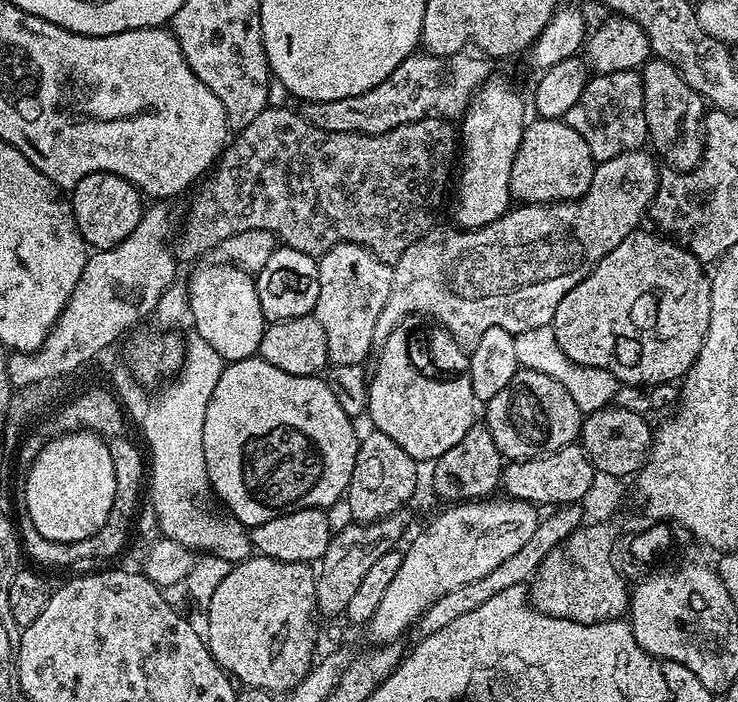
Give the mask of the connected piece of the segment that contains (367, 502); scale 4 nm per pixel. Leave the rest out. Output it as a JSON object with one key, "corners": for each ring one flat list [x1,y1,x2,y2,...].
{"corners":[[375,430,369,431,369,436,366,435,361,439,360,445,358,446,358,458,354,462,354,474,350,478,348,483,348,491,346,493,346,499,350,504,350,514,352,515,353,521,356,522,371,522,374,520,381,520,383,516,389,516,395,512,401,511,405,506,404,503,411,498,416,492,416,468,418,468,417,461,410,458,410,454,406,454,406,450,402,450,402,446,398,446,398,442,394,442,394,438,386,438,386,434,377,432]]}

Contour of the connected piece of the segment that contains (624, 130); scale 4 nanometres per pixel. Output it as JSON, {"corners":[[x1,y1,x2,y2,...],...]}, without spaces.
{"corners":[[639,71,593,75,589,79,588,85,582,90,578,102,574,102,574,106,570,106,566,123,574,130,578,130,578,134,582,134,586,146,590,146,590,154,598,162,609,160,623,152,643,149,648,140,648,127,646,126,646,110,644,109,644,95]]}

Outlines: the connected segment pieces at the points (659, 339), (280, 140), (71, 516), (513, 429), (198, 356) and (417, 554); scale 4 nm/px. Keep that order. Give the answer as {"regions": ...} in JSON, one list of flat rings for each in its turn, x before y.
{"regions":[[[637,230,630,233,626,238,622,238,622,242,618,242,618,246,614,246,614,250,610,250,610,254,606,254,606,258,602,258,595,264,590,270,590,274,586,274,586,278,582,278,582,282,578,282,578,286,574,286,574,290,570,290,566,294,566,298,562,298,562,302,558,302,558,310,551,322,554,334,566,355,579,364,585,364,591,368,601,368,610,374,614,374,621,385,655,386,679,381,688,373,688,367,695,362,698,350,706,338,706,330,710,326,712,281,705,265,698,258,694,258,694,254,690,254,687,250,681,248,675,240,667,239,655,231,652,231,653,233,644,231]],[[275,106,266,107,262,110,262,114,258,114,258,118,254,118,254,122,250,122,250,126,239,129,235,133,234,139,225,147,218,161,218,167,207,177,208,185,197,194,188,217,182,220,182,227,178,232,178,240,180,236,179,259,199,261,204,258,199,258,199,256,204,256,207,252,209,255,222,242,226,242,226,238,234,234,242,234,246,230,270,230,276,234,277,241,281,245,294,250,302,250,302,254,310,254,319,258,339,244,360,244,363,248,369,248,387,264,395,265,396,260,402,258,402,254,406,254,406,250,410,250,414,242,418,242,427,232,431,232,437,223,436,211,439,210,440,203,444,200,444,187,448,184,448,163,451,160,453,163,458,156,458,132,454,124,452,128,452,124,451,119,433,114,423,116,422,119,412,124,391,128,377,136,364,136,360,132,318,130,318,126,306,122,299,111,292,109,291,112,288,108,275,108]],[[77,430,74,432,65,432,58,436,53,436,51,440,43,445,44,448,37,454,28,464,28,477,22,486,22,499,26,502,26,506,30,506,30,518,34,518,34,528,47,540,52,540,55,544,66,544,69,546,80,546,88,540,99,534,106,526,106,522,110,518,110,510,114,506,114,494,116,493,116,467,114,466,114,458,109,441,103,436,91,430]],[[517,367,514,378,486,401,485,408,488,409,483,409,483,423,494,434,494,446,498,446,500,455,508,462,530,460,541,450,557,452,562,446,577,443,580,434,582,414,574,398,554,378,538,374,538,370]],[[192,334,187,337,184,345,184,365,181,366,178,378,172,378,159,389,160,392,152,400,148,408,148,417,144,420,144,440,148,443,147,455,150,457,150,484,152,480,152,512,160,523,165,537,174,542,182,542,182,546,191,548,193,553,209,552,220,560,239,562,253,555,254,549,249,536,249,529,231,515,224,517,211,516,200,509,196,499,210,485,206,474,206,450,202,450,202,426,206,426,206,406,210,406,210,394,214,394,214,386,218,386,218,378,224,373,225,360,218,350,206,342,206,338]],[[485,498,471,502,456,502,445,510,441,516,436,516,428,524,425,532,420,532,412,540,409,548,403,549,402,567,392,581,390,587,386,589,378,610,374,610,370,621,373,641,376,642,396,642,396,639,404,631,411,629,420,615,424,613,442,594,447,594,450,590,455,590,457,586,466,586,466,582,474,582,478,578,483,578,485,574,490,574,490,570,496,569,506,558,522,550,526,546,528,539,534,535,534,530,540,525,541,517,536,516,537,505,528,504,525,500,513,500,503,498]]]}

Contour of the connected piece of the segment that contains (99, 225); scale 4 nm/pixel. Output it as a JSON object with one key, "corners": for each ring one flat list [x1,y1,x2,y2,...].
{"corners":[[95,172,82,178,82,182,78,182,76,188,71,189,70,203,72,205,72,213,76,219,76,225,82,234,84,243,92,250,118,246,118,242,125,240,130,234,130,230,134,230,134,226,138,226,140,216,146,207,139,188,135,188,126,178,109,172]]}

